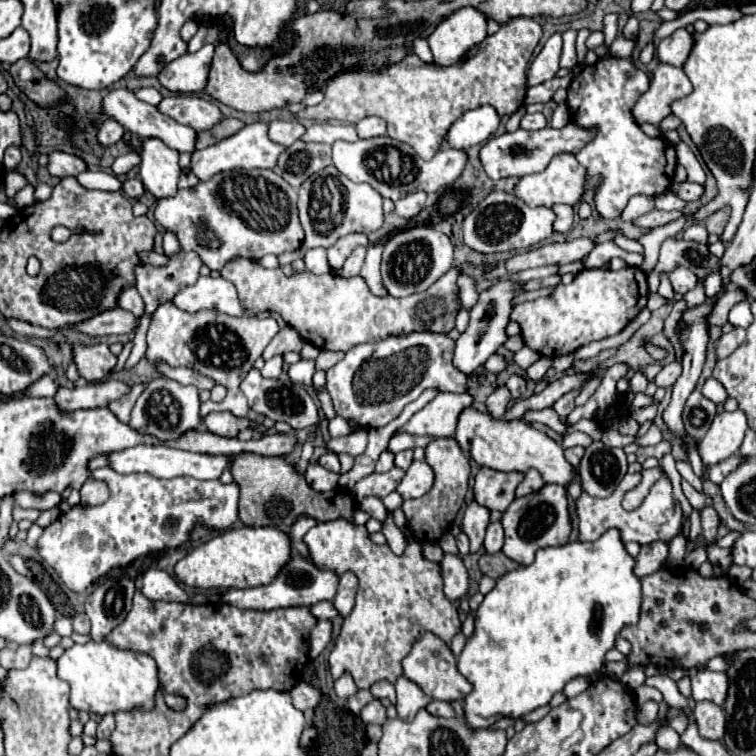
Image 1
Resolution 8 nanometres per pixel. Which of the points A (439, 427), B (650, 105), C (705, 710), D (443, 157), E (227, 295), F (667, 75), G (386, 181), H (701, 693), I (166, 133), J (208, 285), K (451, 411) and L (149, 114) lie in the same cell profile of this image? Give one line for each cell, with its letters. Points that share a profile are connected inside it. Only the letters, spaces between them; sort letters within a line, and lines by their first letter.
A K
B F
C
D G
E J
H
I L

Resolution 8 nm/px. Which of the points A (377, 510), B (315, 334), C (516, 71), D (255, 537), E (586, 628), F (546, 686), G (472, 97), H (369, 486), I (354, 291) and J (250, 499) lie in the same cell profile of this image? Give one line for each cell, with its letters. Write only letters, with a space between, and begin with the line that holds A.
A
B I
C G
D
E F
H
J

